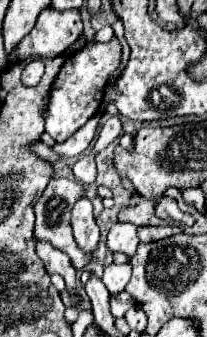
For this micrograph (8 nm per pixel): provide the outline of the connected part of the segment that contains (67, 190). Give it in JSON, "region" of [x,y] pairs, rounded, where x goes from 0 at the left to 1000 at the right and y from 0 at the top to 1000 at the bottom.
{"region":[[[261,522],[232,552],[213,558],[213,570],[184,582],[174,605],[164,605],[164,635],[174,635],[174,671],[164,671],[164,700],[193,712],[222,712],[242,724],[261,724],[280,742],[319,748],[357,783],[367,801],[396,801],[435,772],[425,760],[367,730],[357,700],[348,700],[348,677],[338,677],[338,623],[357,611],[357,599],[406,582],[396,546],[367,534],[329,534],[329,528],[280,528]]]}

